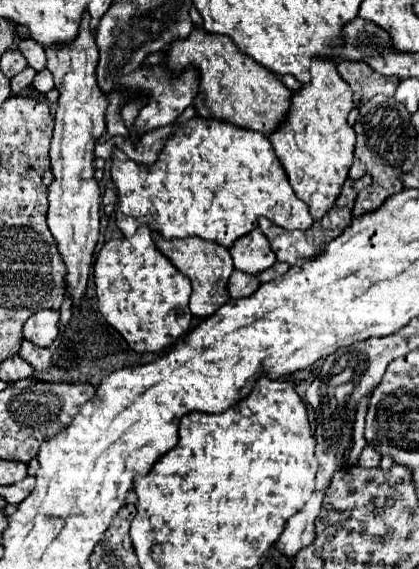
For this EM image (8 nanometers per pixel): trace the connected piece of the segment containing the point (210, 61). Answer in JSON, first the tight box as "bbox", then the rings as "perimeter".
{"bbox":[168,27,292,135],"perimeter":[[[194,27],[190,37],[174,41],[168,49],[168,67],[174,73],[180,73],[188,65],[194,65],[200,73],[200,117],[220,119],[236,127],[262,131],[264,135],[272,135],[284,121],[290,109],[292,91],[274,73],[242,55],[232,39],[210,35],[204,29]]]}

